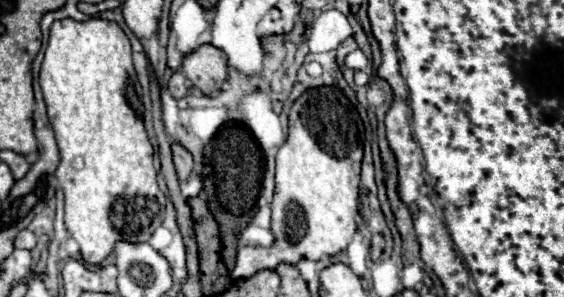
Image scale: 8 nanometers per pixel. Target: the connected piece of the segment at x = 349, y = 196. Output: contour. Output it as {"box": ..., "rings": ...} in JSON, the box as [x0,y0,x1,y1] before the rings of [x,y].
{"box":[230,86,364,280],"rings":[[[324,86],[304,92],[290,108],[288,114],[290,134],[276,156],[276,190],[272,200],[272,234],[274,244],[270,248],[246,246],[238,250],[236,266],[230,272],[232,280],[254,276],[260,270],[274,270],[278,264],[296,266],[300,258],[320,260],[322,256],[334,256],[350,244],[356,234],[356,204],[358,204],[358,182],[360,182],[360,162],[364,144],[364,126],[342,90]]]}

